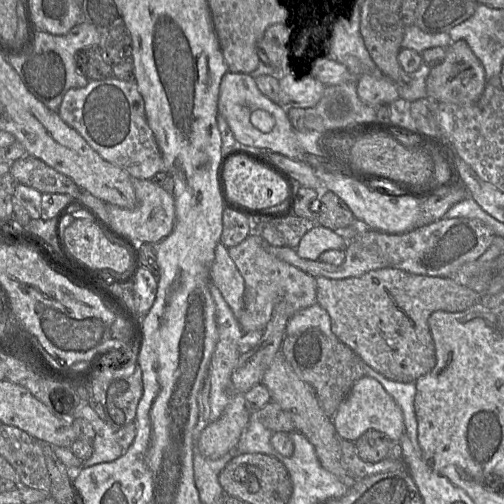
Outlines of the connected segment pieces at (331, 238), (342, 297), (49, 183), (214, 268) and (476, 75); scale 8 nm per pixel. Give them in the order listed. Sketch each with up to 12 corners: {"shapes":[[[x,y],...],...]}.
{"shapes":[[[316,224],[295,251],[316,261],[324,251],[343,249],[340,232]],[[398,268],[316,277],[335,336],[389,380],[436,364],[428,318],[480,298]],[[26,155],[9,173],[41,193],[81,197],[68,176]],[[215,247],[210,281],[235,317],[243,308],[245,283],[228,248]],[[464,40],[431,68],[427,96],[473,105],[487,85],[485,69]]]}

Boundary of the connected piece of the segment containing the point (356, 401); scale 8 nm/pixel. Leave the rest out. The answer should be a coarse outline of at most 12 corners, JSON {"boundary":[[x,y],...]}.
{"boundary":[[376,379],[353,385],[332,421],[355,442],[405,433],[401,408]]}

